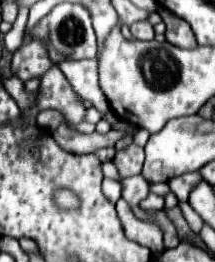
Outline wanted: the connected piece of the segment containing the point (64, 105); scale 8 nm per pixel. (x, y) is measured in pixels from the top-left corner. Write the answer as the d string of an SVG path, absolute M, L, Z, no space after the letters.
M53 66L47 74L43 74L37 106L27 112L29 120L33 122L37 118L37 112L45 108L59 110L71 124L79 124L85 120L85 108L79 106L79 96L71 90L71 84L57 66Z

